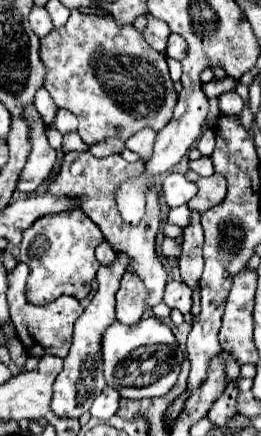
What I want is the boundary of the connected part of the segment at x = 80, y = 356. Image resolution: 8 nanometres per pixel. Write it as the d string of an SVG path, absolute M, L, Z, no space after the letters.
M118 251L118 253L116 253L116 259L112 265L102 265L98 269L98 273L96 273L98 291L96 291L92 303L86 307L86 311L80 315L80 319L74 323L74 339L72 339L70 353L64 357L64 369L58 373L58 377L54 381L54 395L52 395L50 409L56 417L80 419L80 415L90 409L94 397L100 395L100 391L106 387L102 371L100 371L100 335L102 335L104 327L108 327L116 319L114 317L114 295L118 291L120 279L126 273L126 267L130 261L128 255L124 255L124 251Z

